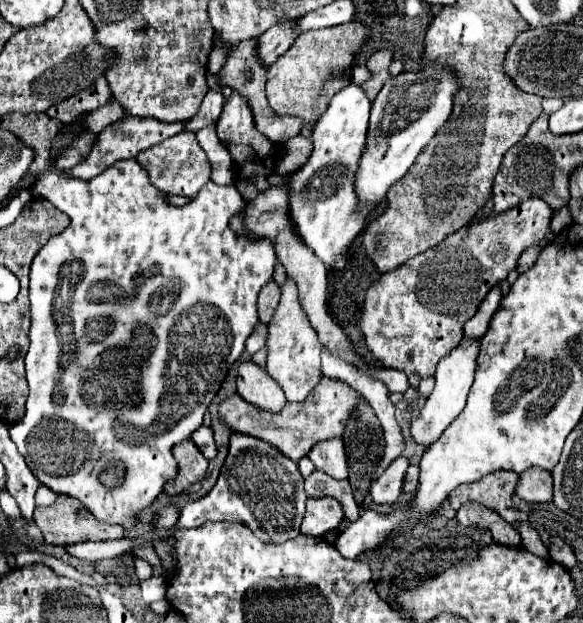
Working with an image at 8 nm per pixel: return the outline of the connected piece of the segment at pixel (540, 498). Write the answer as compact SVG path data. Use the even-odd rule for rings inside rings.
M530 468L522 472L516 496L524 502L552 502L554 498L552 474L542 468Z

